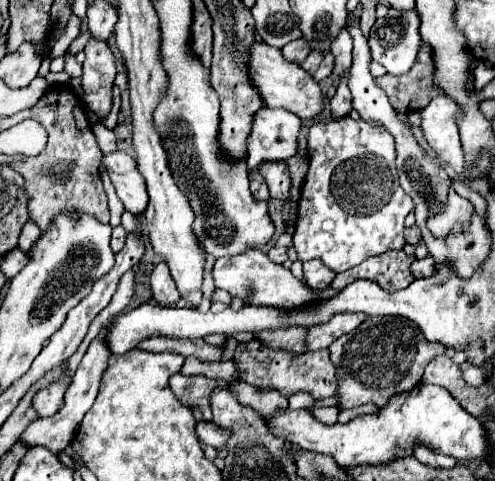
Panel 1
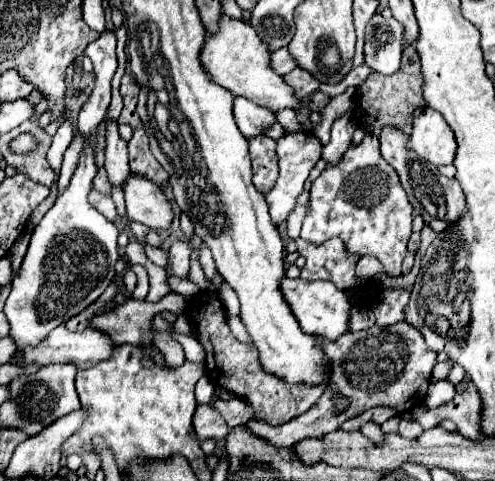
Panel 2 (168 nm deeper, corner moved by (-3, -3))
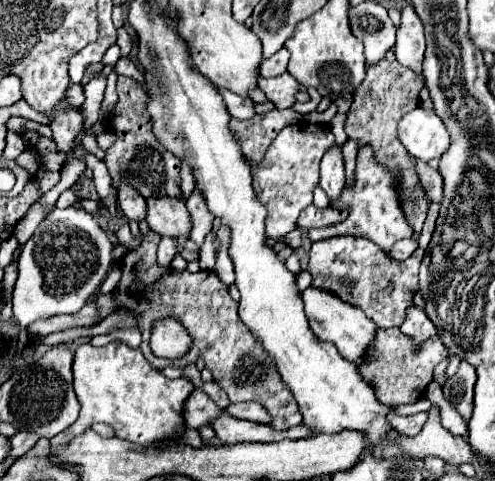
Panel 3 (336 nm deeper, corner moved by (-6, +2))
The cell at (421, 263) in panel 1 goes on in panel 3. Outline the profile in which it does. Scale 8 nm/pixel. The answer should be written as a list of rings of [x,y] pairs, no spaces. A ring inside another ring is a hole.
[[[401,239],[399,243],[393,245],[393,249],[389,251],[389,257],[395,261],[405,261],[415,249],[417,249],[417,241],[415,239]]]

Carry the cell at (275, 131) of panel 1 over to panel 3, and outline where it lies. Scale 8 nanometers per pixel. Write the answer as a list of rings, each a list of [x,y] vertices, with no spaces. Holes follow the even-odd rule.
[[[221,89],[221,95],[227,103],[229,113],[235,119],[253,119],[255,117],[255,103],[249,97],[239,97],[239,95],[235,95],[233,91],[227,91],[227,89]]]

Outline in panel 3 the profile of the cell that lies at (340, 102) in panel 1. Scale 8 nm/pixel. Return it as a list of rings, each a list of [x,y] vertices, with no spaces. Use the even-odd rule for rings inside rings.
[[[335,143],[333,147],[327,149],[327,153],[321,159],[321,177],[319,185],[325,189],[329,199],[337,199],[343,191],[345,185],[345,161],[341,147]]]

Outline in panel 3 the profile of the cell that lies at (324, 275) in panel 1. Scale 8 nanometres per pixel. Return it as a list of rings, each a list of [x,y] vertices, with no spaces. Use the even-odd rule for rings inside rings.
[[[331,237],[315,241],[309,251],[307,271],[313,277],[313,285],[327,289],[353,307],[359,307],[377,327],[399,327],[405,319],[405,309],[413,303],[411,293],[417,291],[417,271],[421,265],[423,249],[417,249],[405,261],[387,259],[387,253],[359,237]]]

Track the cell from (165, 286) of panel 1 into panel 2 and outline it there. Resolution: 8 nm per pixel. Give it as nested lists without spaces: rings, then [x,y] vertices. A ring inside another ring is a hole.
[[[192,236],[190,240],[176,240],[170,246],[170,264],[168,264],[168,274],[170,276],[180,276],[188,278],[190,270],[190,254],[202,246],[200,236]]]

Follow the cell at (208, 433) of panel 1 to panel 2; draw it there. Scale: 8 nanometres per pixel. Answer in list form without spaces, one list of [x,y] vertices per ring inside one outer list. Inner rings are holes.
[[[200,404],[200,406],[196,406],[192,424],[194,424],[194,430],[196,430],[196,434],[198,434],[200,440],[204,440],[204,438],[224,440],[228,436],[228,432],[230,432],[228,424],[212,408],[212,404]]]

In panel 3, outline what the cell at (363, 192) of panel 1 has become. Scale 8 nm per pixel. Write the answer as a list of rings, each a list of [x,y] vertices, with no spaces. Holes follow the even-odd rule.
[[[367,145],[359,147],[353,187],[345,187],[343,195],[339,195],[339,199],[331,203],[331,209],[347,209],[349,215],[347,219],[343,219],[343,223],[337,223],[331,227],[309,229],[307,235],[311,241],[337,237],[337,235],[355,235],[355,237],[367,237],[375,241],[383,251],[391,251],[395,241],[413,237],[415,233],[409,227],[403,215],[403,209],[399,207],[399,175],[391,175],[391,171],[387,171],[385,167],[379,167],[379,163],[375,163],[375,155],[371,147]]]

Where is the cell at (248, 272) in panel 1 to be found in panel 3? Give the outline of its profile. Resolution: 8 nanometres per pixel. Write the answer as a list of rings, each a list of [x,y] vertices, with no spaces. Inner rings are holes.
[[[307,287],[301,295],[303,295],[305,315],[309,319],[311,331],[319,339],[335,343],[335,347],[347,361],[361,363],[361,357],[365,355],[365,349],[377,331],[375,323],[367,319],[363,311],[359,311],[357,307],[351,307],[349,303],[343,303],[343,299],[337,299],[337,295],[331,295],[331,291],[319,291],[317,287]]]

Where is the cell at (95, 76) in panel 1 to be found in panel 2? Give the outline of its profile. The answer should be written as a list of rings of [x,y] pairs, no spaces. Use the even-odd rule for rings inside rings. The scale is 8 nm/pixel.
[[[116,122],[108,124],[104,168],[108,172],[110,184],[122,188],[122,184],[128,180],[130,166],[128,166],[128,148],[126,148],[126,142],[118,134],[118,124]]]

